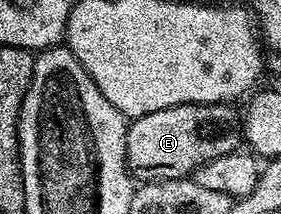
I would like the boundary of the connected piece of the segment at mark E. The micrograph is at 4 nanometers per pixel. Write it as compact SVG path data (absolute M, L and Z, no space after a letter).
M182 104L134 117L127 125L127 167L132 177L139 182L182 180L205 162L236 151L240 133L223 132L215 112L209 104Z

